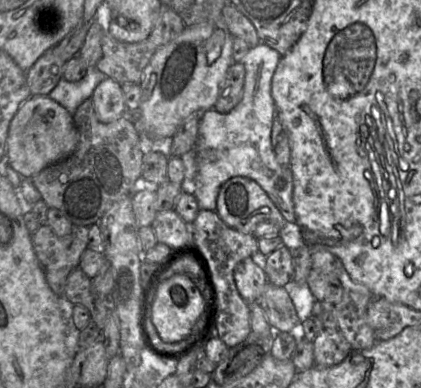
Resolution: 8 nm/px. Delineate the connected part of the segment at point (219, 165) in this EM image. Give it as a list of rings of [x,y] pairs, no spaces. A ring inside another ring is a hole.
[[[262,42],[251,47],[241,61],[245,67],[245,82],[240,103],[228,113],[220,113],[215,108],[201,113],[198,142],[194,149],[196,173],[192,182],[185,183],[184,189],[192,191],[200,210],[215,211],[221,186],[230,178],[241,176],[257,182],[268,194],[285,220],[292,223],[296,222],[292,171],[289,165],[284,166],[278,163],[271,142],[273,120],[276,113],[275,102],[271,94],[271,83],[281,57],[280,53]]]

